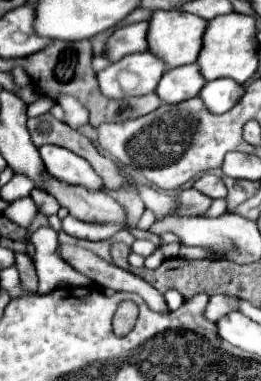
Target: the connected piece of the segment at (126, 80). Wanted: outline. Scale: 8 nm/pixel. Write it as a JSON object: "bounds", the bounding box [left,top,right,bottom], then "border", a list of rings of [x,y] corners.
{"bounds":[98,53,168,99],"border":[[[132,53],[98,73],[100,91],[112,99],[152,93],[166,71],[168,65],[156,53]]]}

